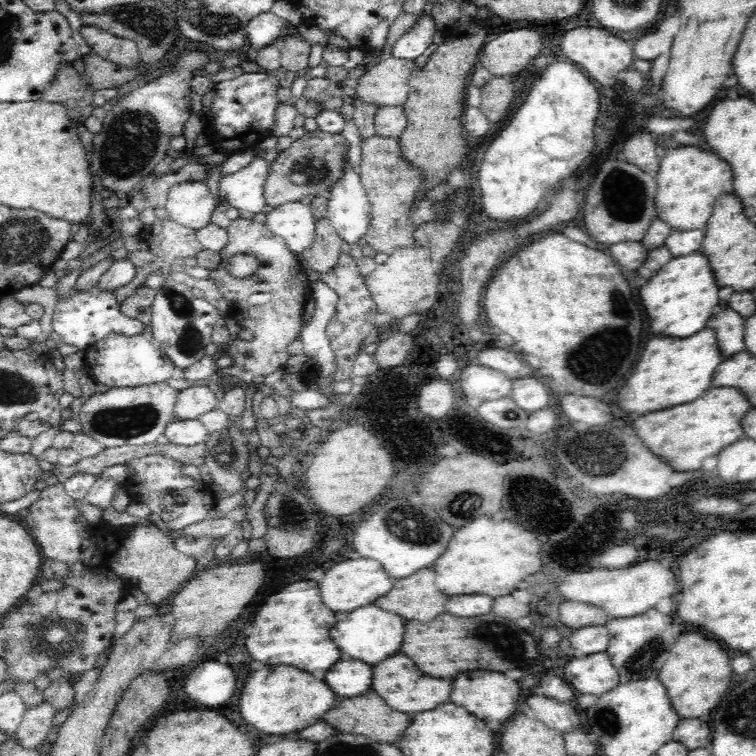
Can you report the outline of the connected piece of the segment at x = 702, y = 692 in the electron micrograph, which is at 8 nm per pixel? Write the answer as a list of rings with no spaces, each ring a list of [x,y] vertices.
[[[684,632],[670,650],[668,662],[660,668],[657,675],[664,682],[666,693],[672,701],[672,707],[680,715],[680,720],[700,718],[705,712],[712,713],[720,704],[724,694],[733,686],[732,668],[728,652],[712,638],[700,632]]]

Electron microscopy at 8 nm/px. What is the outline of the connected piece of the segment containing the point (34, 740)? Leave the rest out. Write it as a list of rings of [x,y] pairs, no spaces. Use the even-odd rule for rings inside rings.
[[[46,701],[28,709],[14,732],[16,741],[26,749],[36,749],[46,740],[46,734],[52,730],[52,720],[56,716],[56,707]]]

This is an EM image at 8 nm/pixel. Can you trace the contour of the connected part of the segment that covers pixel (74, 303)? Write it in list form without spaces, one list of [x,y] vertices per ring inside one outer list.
[[[92,286],[78,291],[76,289],[67,299],[57,301],[52,315],[53,331],[60,336],[60,342],[87,349],[110,333],[123,334],[131,337],[140,334],[144,325],[120,311],[120,301],[113,291],[104,291]]]

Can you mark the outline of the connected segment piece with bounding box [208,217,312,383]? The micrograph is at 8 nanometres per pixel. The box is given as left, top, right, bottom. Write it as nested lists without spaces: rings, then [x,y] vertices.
[[[238,217],[232,221],[227,228],[228,242],[226,246],[220,250],[225,256],[236,253],[254,253],[258,259],[259,265],[257,271],[248,276],[248,278],[235,278],[230,274],[223,262],[216,268],[210,270],[208,280],[216,287],[219,292],[228,300],[229,311],[228,316],[239,322],[241,328],[248,328],[254,334],[252,340],[241,340],[234,337],[232,344],[228,349],[228,354],[233,362],[225,368],[218,368],[215,377],[223,379],[241,380],[241,382],[252,383],[252,379],[256,376],[267,376],[284,369],[290,358],[287,350],[288,346],[297,340],[301,334],[303,327],[304,304],[312,297],[311,284],[306,277],[304,264],[296,260],[295,254],[287,247],[283,238],[277,237],[265,223],[259,223],[252,219]]]

